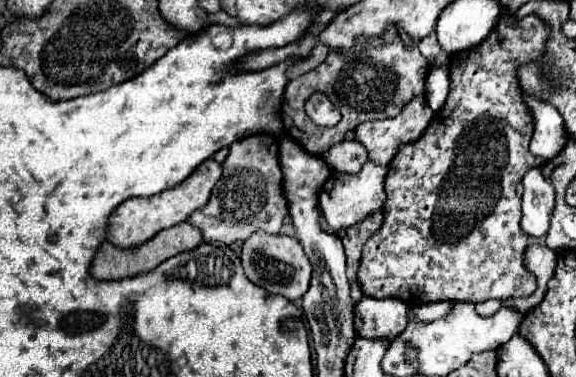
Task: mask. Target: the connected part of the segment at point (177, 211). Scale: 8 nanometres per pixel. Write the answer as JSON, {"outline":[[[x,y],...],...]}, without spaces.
{"outline":[[[206,159],[204,163],[200,163],[196,167],[196,171],[184,183],[180,183],[180,185],[168,189],[168,191],[162,191],[158,195],[152,195],[152,197],[126,199],[110,215],[108,241],[118,245],[118,247],[134,247],[134,245],[146,243],[158,231],[186,221],[192,211],[196,211],[196,209],[200,209],[200,207],[204,207],[208,203],[210,193],[212,193],[216,181],[220,179],[220,175],[222,175],[220,163],[216,163],[214,159]]]}

